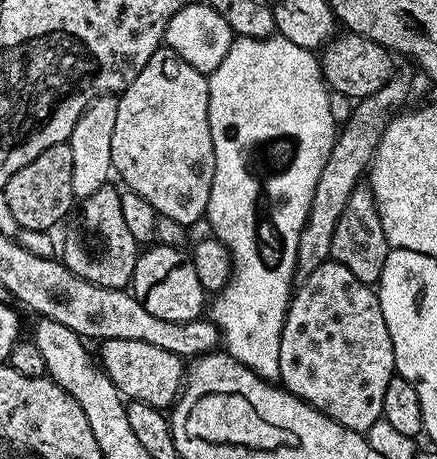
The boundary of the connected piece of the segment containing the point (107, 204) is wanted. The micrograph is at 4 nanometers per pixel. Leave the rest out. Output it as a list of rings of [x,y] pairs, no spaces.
[[[113,186],[95,190],[95,194],[80,201],[68,224],[65,244],[63,240],[59,248],[60,259],[67,267],[76,276],[95,286],[128,289],[133,282],[139,245],[135,238],[131,238],[131,230],[127,230],[127,221],[123,218],[121,192],[113,189]]]

